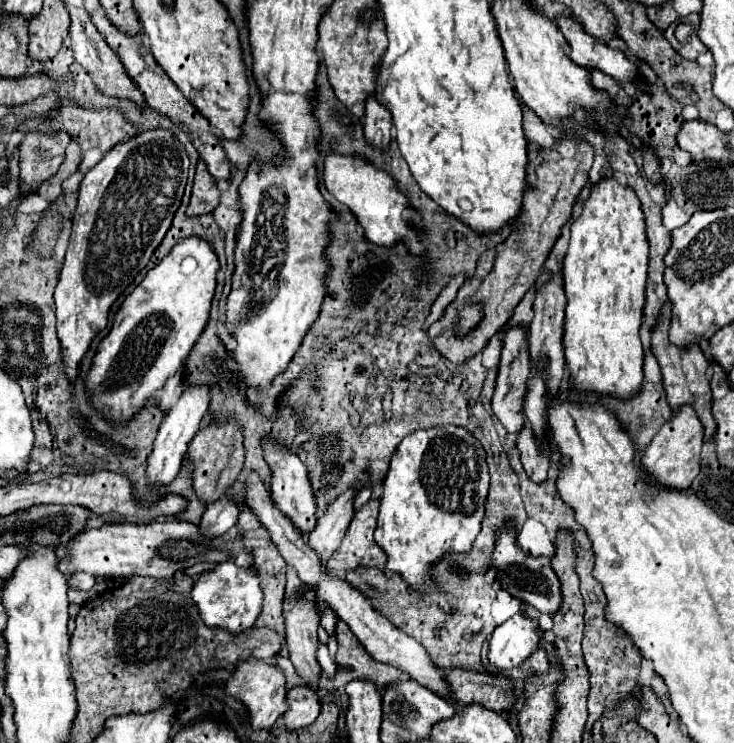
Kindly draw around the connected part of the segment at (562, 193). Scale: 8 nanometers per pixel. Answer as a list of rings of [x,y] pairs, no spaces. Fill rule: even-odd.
[[[565,135],[561,139],[555,139],[555,145],[551,149],[541,147],[535,159],[529,161],[527,175],[533,187],[525,193],[523,211],[513,225],[513,233],[505,243],[487,249],[481,255],[473,277],[469,277],[463,283],[463,287],[457,293],[457,299],[449,303],[445,315],[429,327],[429,341],[445,359],[457,365],[465,363],[467,359],[483,351],[489,339],[509,323],[513,309],[539,277],[545,259],[549,257],[555,241],[561,235],[561,227],[571,219],[573,203],[589,181],[591,165],[593,165],[593,145],[575,135]],[[465,303],[481,303],[485,317],[475,331],[471,331],[463,339],[461,337],[457,339],[453,335],[453,327],[455,327],[453,323],[457,323],[457,307]]]

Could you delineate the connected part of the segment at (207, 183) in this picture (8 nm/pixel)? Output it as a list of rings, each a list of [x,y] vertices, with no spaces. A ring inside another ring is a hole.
[[[199,161],[195,181],[193,181],[193,195],[191,203],[187,207],[187,215],[205,215],[213,213],[213,209],[219,205],[219,189],[215,187],[215,179],[209,175],[207,165]]]

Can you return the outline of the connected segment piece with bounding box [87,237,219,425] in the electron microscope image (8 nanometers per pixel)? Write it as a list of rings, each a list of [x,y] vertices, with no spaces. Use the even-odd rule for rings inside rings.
[[[189,237],[177,243],[177,247],[145,275],[135,291],[125,297],[115,315],[113,329],[101,341],[87,375],[91,403],[109,421],[117,425],[127,421],[165,385],[167,377],[181,367],[183,357],[189,355],[207,325],[217,287],[217,271],[219,261],[213,245],[205,243],[205,239]]]

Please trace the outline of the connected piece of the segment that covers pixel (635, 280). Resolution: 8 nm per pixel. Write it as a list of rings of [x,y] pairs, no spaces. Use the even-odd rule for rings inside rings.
[[[615,177],[599,179],[583,201],[581,215],[571,223],[569,249],[563,259],[567,317],[565,317],[565,359],[577,389],[613,393],[617,397],[637,395],[643,381],[643,347],[639,341],[641,311],[645,305],[649,241],[641,203],[629,185],[621,185]]]

